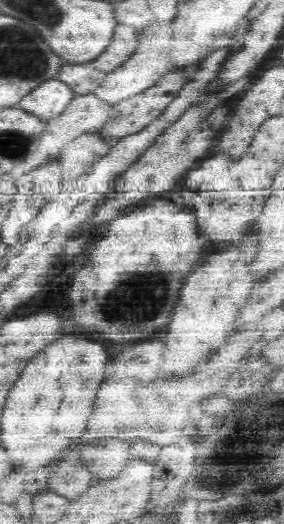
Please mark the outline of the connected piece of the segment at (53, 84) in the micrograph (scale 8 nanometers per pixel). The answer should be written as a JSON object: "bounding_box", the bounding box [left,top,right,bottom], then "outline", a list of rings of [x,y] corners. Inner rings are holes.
{"bounding_box":[17,76,77,120],"outline":[[[57,76],[57,78],[42,82],[40,86],[35,86],[17,104],[22,110],[47,120],[52,117],[56,118],[64,112],[77,95],[74,90],[70,90],[66,82]]]}

